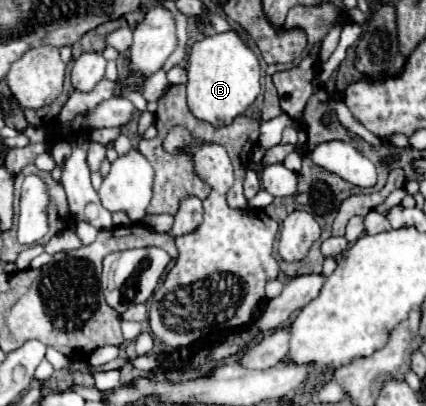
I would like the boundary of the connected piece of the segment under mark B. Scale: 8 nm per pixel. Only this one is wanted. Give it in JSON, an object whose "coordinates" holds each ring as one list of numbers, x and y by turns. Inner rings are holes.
{"coordinates":[[214,33,206,35,202,41,194,43,190,55,188,55,188,109,192,115,206,123,216,123,214,127,224,127,232,123,238,115,242,115,260,95,260,63,258,57,242,43,242,39,234,33]]}

